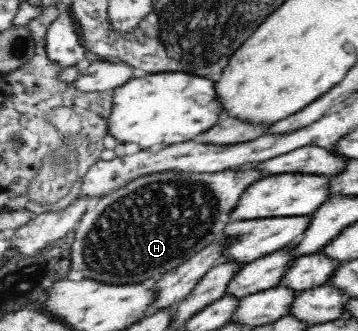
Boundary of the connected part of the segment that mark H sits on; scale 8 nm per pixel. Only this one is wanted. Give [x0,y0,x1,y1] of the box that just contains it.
[71,163,265,283]

